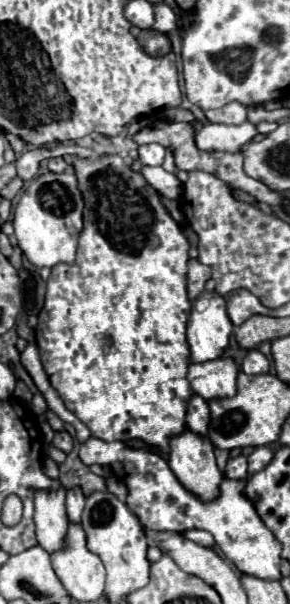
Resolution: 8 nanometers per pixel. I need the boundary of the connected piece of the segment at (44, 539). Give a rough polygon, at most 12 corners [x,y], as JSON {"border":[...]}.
{"border":[[65,487],[35,491],[35,537],[47,553],[67,533]]}

